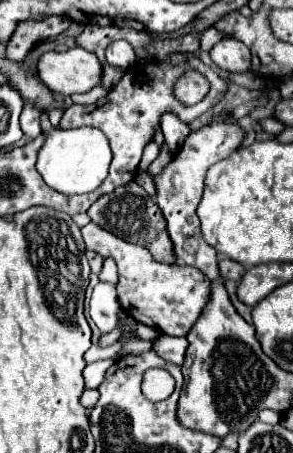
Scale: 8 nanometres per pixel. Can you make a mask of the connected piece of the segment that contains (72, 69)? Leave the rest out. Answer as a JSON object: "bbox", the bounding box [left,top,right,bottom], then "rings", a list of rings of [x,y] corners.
{"bbox":[36,46,102,96],"rings":[[[74,46],[66,52],[44,52],[36,60],[36,74],[52,92],[72,96],[100,84],[102,64],[92,52]]]}

